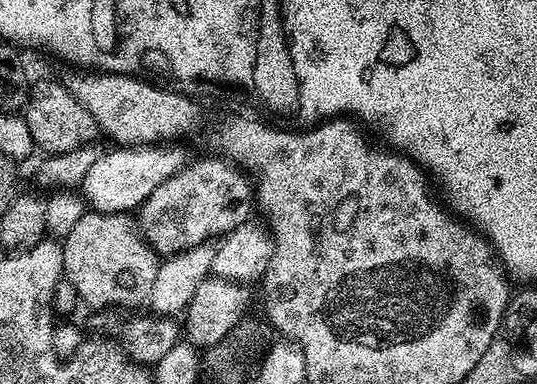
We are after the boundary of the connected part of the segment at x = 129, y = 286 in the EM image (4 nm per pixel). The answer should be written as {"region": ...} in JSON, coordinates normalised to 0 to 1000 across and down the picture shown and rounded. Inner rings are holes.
{"region":[[[162,549],[136,583],[136,596],[125,617],[115,620],[117,721],[128,737],[136,737],[142,766],[156,797],[164,794],[169,805],[214,805],[223,794],[229,805],[251,805],[257,794],[276,792],[300,669],[268,628],[253,578],[246,568],[242,576],[240,568],[236,555]]]}

